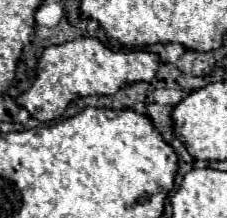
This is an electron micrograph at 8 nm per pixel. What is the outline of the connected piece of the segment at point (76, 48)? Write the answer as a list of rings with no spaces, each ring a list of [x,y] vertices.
[[[75,38],[71,42],[45,48],[37,66],[37,78],[33,86],[17,98],[17,104],[23,106],[33,118],[49,122],[59,118],[69,106],[69,102],[77,100],[79,96],[115,94],[125,84],[151,80],[157,74],[157,66],[157,54],[143,50],[113,52],[97,38]]]

